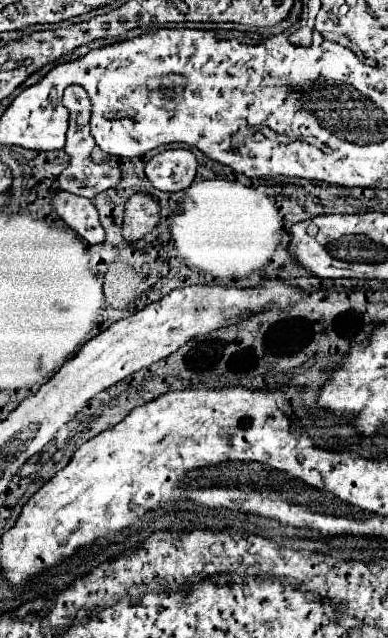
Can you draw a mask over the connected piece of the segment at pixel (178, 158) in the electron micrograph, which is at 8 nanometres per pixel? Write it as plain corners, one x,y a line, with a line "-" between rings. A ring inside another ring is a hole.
167,149
145,165
145,175
159,191
183,191
197,173
197,159
189,149

